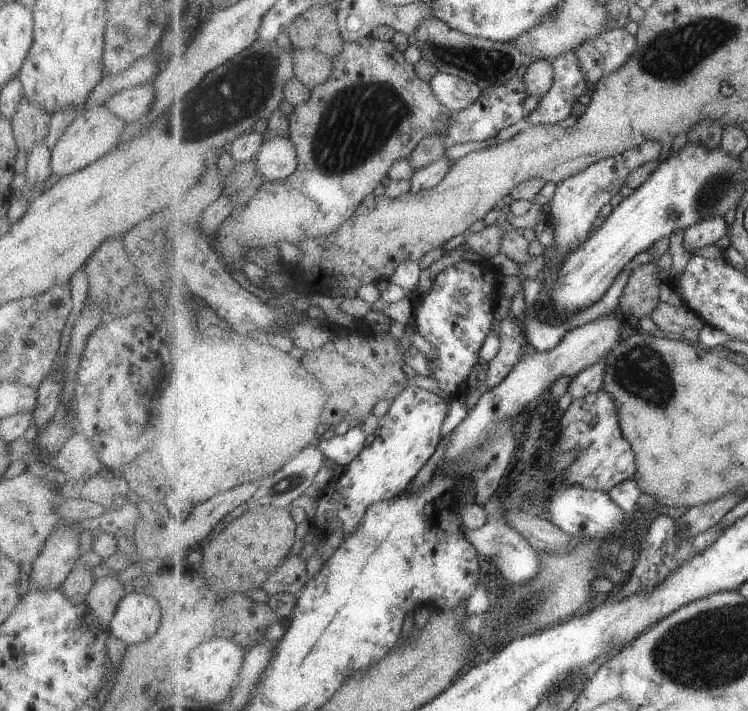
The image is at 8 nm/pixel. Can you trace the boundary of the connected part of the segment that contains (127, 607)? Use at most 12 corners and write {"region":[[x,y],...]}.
{"region":[[135,590],[118,602],[108,629],[135,646],[158,632],[159,602]]}

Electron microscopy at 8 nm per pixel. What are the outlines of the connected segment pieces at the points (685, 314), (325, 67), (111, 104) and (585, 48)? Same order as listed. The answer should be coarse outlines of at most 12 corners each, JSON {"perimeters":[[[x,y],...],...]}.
{"perimeters":[[[668,303],[651,314],[659,328],[684,334],[708,324],[688,307]],[[294,49],[297,77],[311,89],[330,80],[327,53]],[[154,85],[121,90],[105,105],[127,123],[149,114]],[[612,29],[583,44],[577,55],[596,92],[624,68],[638,36]]]}

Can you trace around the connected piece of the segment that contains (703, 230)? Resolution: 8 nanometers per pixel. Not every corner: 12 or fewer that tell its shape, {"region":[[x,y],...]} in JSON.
{"region":[[727,217],[704,219],[691,226],[684,247],[717,245],[729,234]]}

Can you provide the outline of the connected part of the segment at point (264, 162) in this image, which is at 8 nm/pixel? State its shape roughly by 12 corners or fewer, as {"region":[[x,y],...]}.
{"region":[[291,138],[265,141],[256,159],[267,180],[298,170]]}

